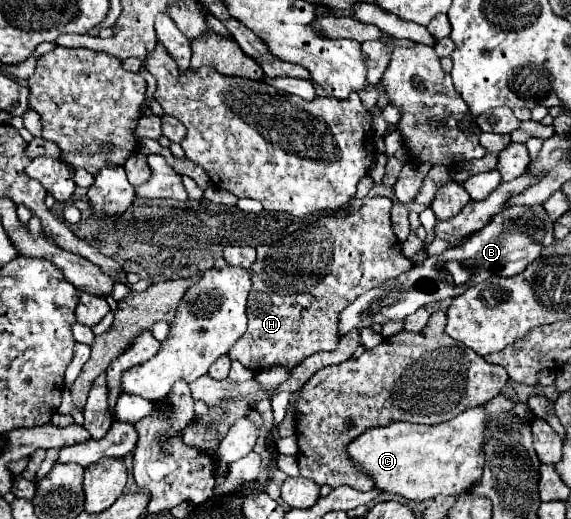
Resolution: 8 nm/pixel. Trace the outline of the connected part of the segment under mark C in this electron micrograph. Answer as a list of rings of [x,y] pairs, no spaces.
[[[484,407],[466,409],[452,421],[438,425],[418,425],[394,421],[384,427],[366,429],[350,441],[348,457],[352,463],[372,477],[376,489],[402,495],[410,501],[426,501],[436,495],[460,495],[474,485],[484,467],[480,445],[484,443]]]

